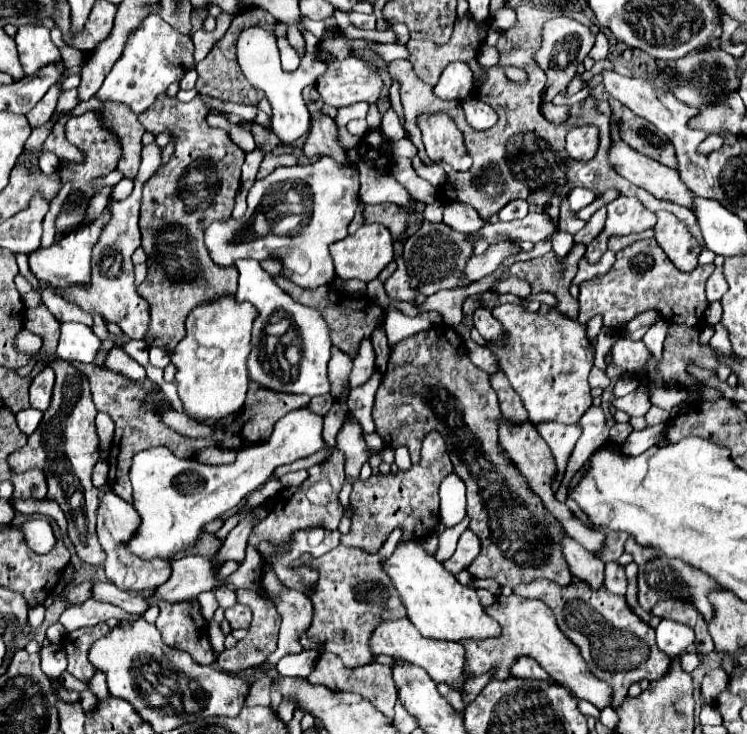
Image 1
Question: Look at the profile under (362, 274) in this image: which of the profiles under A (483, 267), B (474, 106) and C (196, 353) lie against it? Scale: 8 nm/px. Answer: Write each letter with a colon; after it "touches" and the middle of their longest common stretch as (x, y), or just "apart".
A: apart
B: apart
C: apart

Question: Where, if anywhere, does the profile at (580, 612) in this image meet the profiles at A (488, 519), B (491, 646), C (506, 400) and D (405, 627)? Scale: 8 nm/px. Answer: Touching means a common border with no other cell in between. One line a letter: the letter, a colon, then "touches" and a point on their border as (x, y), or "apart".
A: touches (545, 579)
B: touches (571, 641)
C: apart
D: apart

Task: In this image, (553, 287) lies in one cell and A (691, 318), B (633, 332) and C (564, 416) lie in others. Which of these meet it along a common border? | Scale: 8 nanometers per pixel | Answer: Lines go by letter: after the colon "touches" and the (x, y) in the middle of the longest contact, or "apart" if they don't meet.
A: touches (578, 309)
B: apart
C: touches (565, 314)

